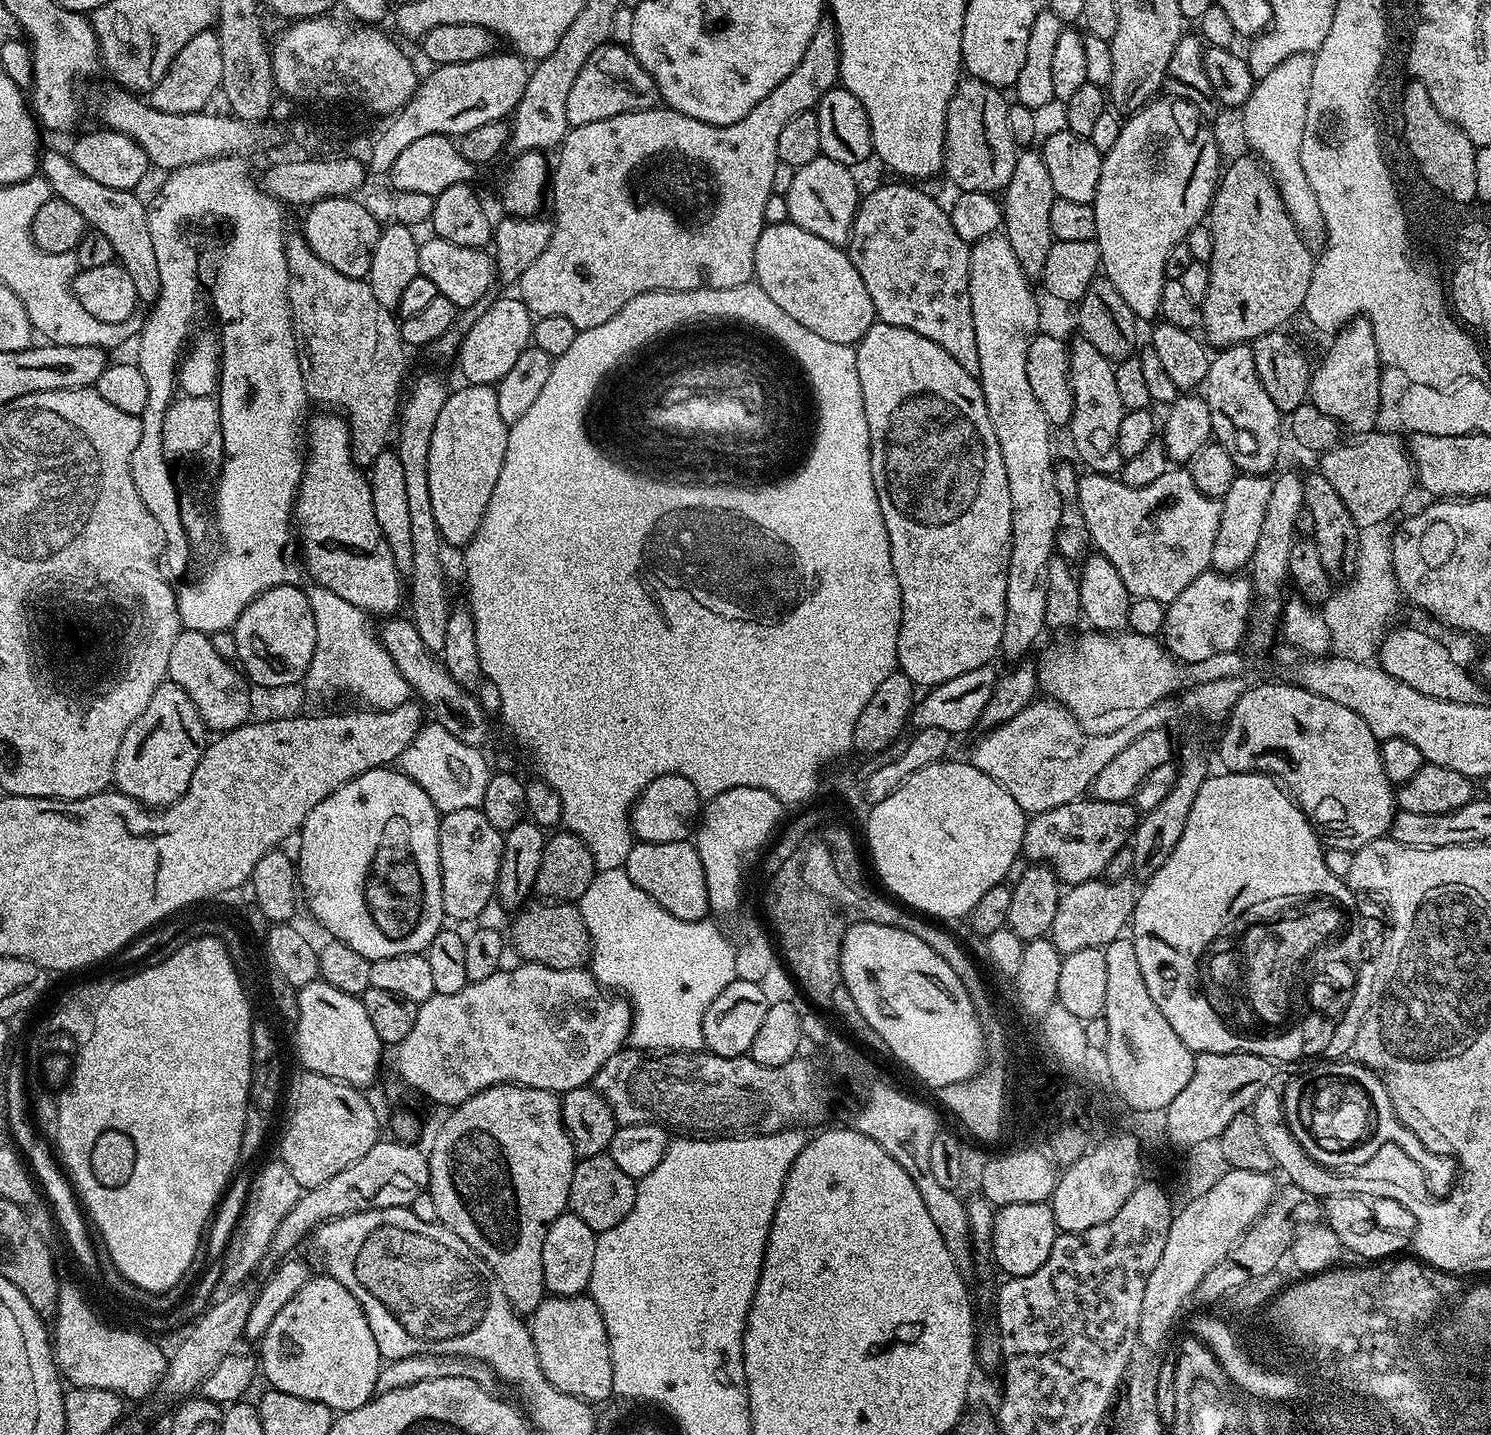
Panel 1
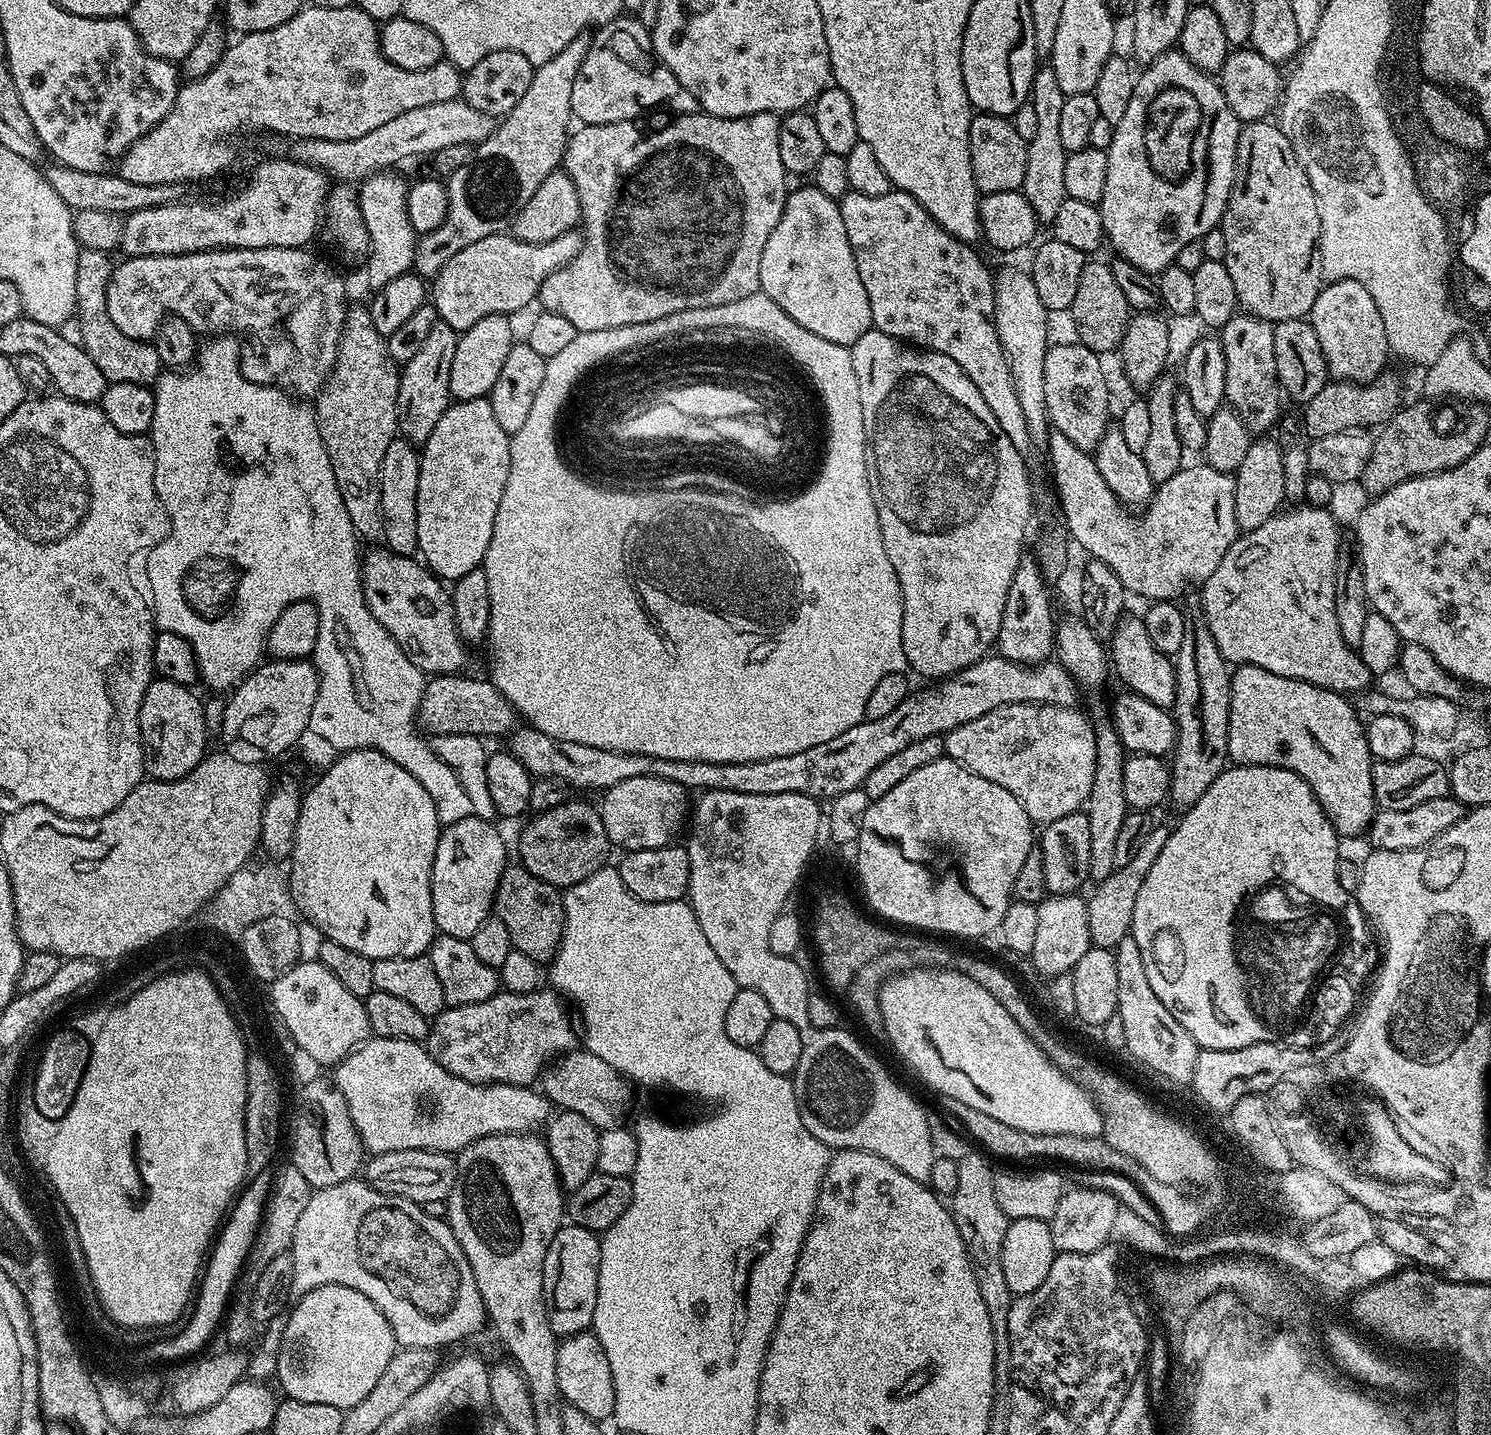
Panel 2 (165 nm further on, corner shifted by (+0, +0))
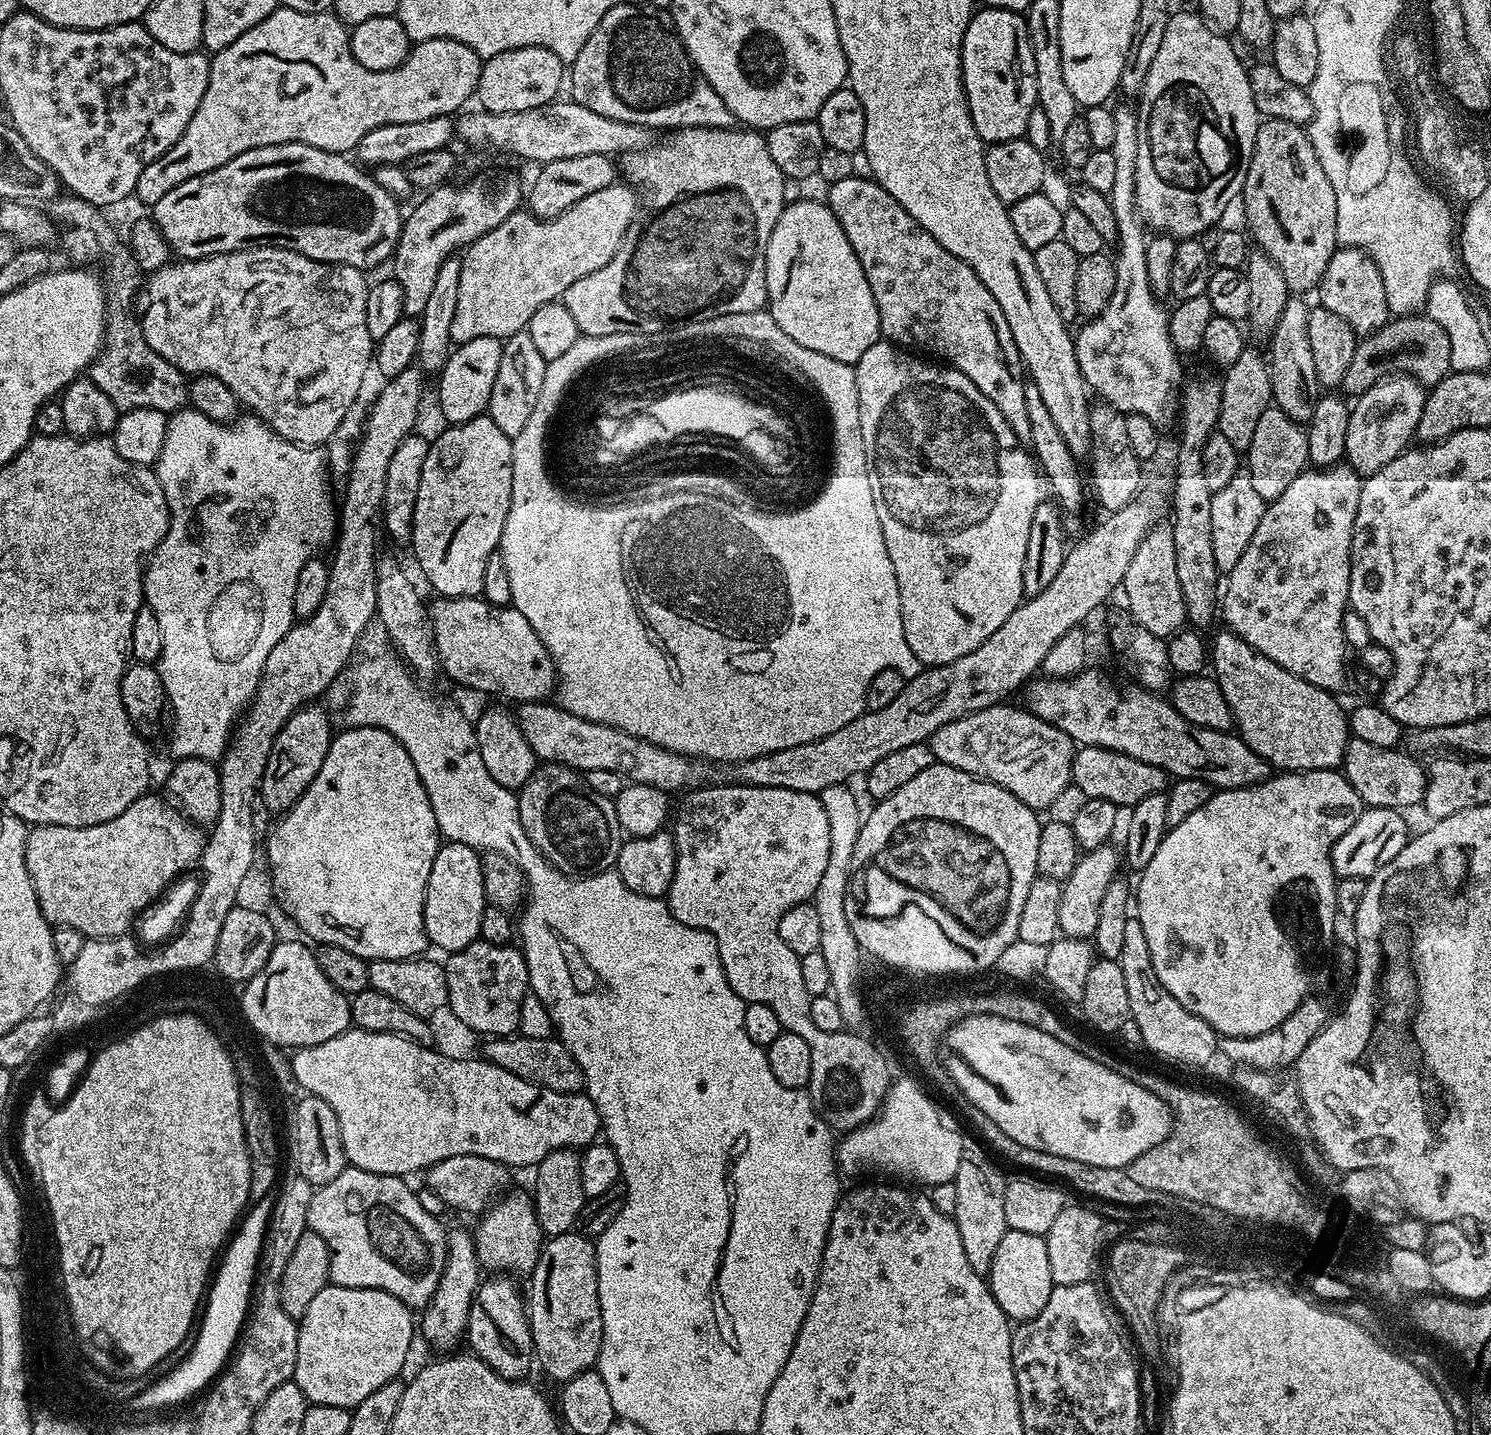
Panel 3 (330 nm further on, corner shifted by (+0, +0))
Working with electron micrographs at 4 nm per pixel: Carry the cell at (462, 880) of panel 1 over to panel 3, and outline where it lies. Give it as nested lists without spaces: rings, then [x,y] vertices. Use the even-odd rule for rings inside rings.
[[[444,842],[441,843],[438,854],[434,858],[434,866],[430,866],[430,878],[426,882],[426,898],[424,899],[424,929],[428,935],[429,945],[433,949],[441,948],[444,954],[451,954],[470,946],[480,935],[482,910],[486,903],[480,857],[481,853],[475,848],[465,844]]]

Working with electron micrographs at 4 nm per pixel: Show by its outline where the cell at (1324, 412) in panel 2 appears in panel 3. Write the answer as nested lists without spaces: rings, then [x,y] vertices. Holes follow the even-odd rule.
[[[1426,314],[1396,316],[1357,343],[1342,388],[1349,397],[1355,398],[1393,374],[1413,376],[1420,384],[1434,386],[1451,372],[1450,338],[1446,330]]]

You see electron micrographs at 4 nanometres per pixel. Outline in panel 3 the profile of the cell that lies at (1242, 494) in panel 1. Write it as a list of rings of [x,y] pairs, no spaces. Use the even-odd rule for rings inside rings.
[[[1270,406],[1262,418],[1258,418],[1254,439],[1246,453],[1246,471],[1252,477],[1254,490],[1258,490],[1266,502],[1277,500],[1286,491],[1286,486],[1290,486],[1290,482],[1294,482],[1294,478],[1302,475],[1308,467],[1307,431],[1280,408]]]

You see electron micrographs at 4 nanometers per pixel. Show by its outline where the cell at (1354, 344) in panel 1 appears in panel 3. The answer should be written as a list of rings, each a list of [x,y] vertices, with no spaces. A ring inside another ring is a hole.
[[[1337,247],[1330,258],[1330,266],[1326,266],[1326,274],[1322,274],[1318,285],[1319,292],[1319,303],[1323,308],[1334,310],[1334,314],[1346,318],[1346,322],[1350,322],[1350,326],[1356,331],[1357,337],[1372,335],[1390,319],[1382,274],[1374,257],[1360,248]]]

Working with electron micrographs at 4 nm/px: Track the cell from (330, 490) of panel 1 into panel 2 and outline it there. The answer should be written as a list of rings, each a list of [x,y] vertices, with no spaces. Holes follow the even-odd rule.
[[[367,552],[362,556],[360,577],[364,587],[364,601],[370,612],[402,646],[406,658],[426,674],[450,676],[461,671],[468,660],[469,649],[458,634],[454,622],[454,606],[449,589],[440,577],[419,559],[398,556],[395,552]]]

